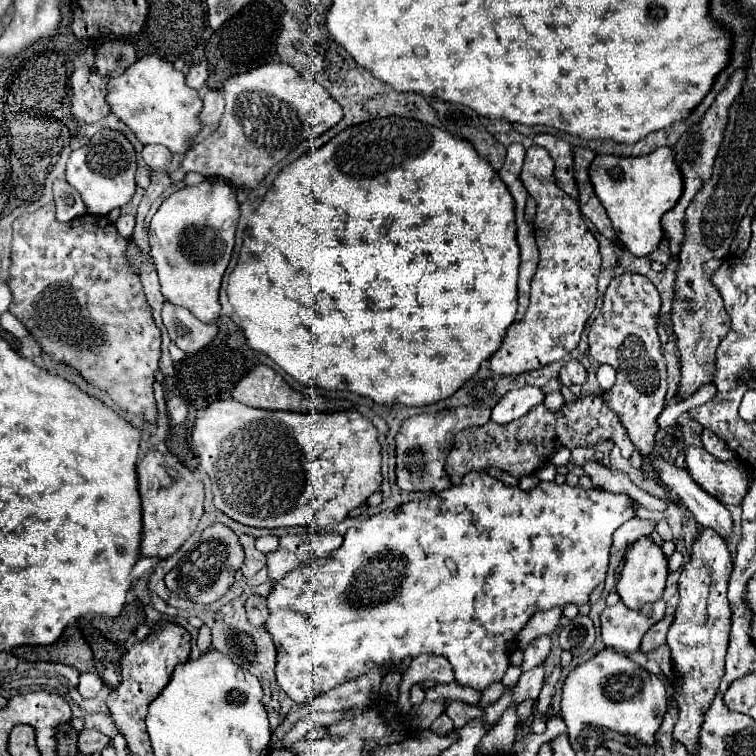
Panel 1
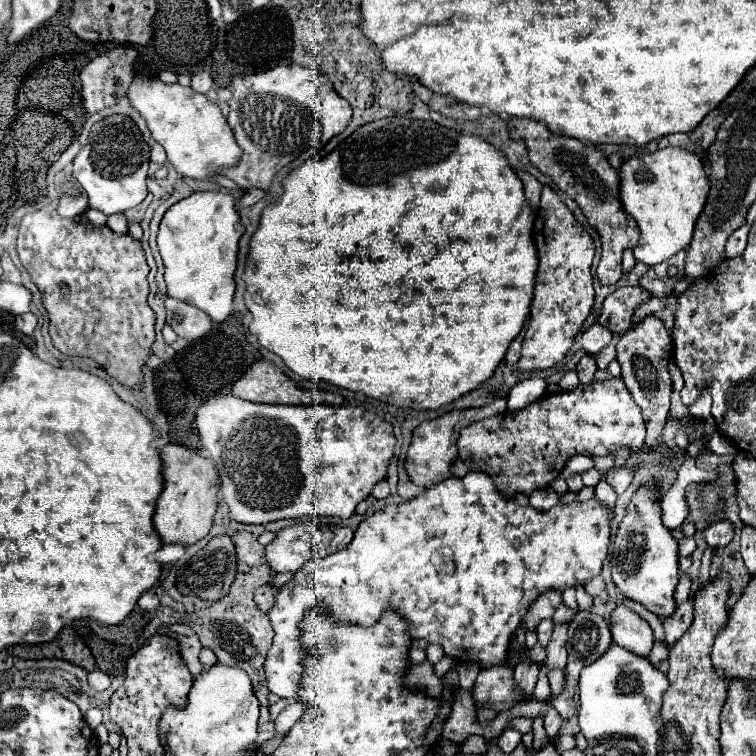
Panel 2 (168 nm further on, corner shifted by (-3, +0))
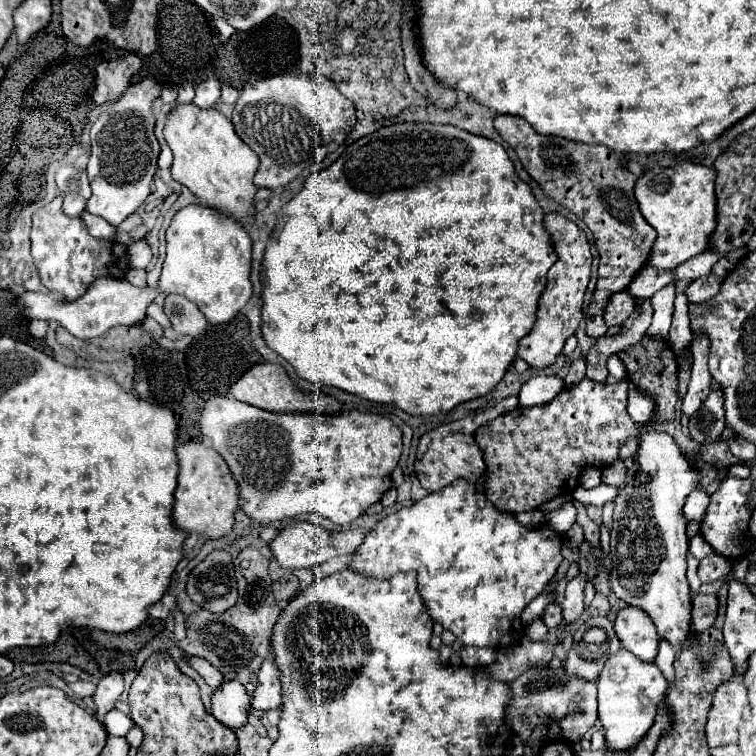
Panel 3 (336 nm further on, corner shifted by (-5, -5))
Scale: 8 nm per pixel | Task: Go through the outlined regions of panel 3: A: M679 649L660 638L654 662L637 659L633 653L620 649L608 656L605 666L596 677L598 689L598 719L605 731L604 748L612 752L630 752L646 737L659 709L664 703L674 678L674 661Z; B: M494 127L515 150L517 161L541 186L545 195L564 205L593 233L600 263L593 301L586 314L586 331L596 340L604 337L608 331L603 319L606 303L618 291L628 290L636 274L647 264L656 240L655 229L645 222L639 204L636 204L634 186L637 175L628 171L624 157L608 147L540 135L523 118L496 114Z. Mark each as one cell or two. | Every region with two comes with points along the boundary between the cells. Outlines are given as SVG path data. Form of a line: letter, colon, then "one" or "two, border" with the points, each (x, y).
A: two, border (654, 661), (654, 664), (670, 683)
B: one

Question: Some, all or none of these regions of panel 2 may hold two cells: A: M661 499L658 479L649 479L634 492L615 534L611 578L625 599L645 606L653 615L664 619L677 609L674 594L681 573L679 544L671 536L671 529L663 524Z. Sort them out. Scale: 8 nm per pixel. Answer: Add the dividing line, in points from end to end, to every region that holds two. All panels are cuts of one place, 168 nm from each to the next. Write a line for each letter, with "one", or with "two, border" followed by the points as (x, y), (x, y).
A: one

